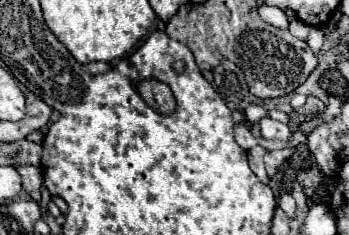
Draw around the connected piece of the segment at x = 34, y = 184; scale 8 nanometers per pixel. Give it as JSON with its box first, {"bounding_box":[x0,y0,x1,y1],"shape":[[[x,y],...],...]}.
{"bounding_box":[17,165,43,201],"shape":[[[19,165],[17,171],[19,171],[19,175],[21,175],[23,191],[27,191],[33,201],[39,201],[39,199],[41,199],[43,171],[41,171],[39,167],[31,167],[31,165]]]}

